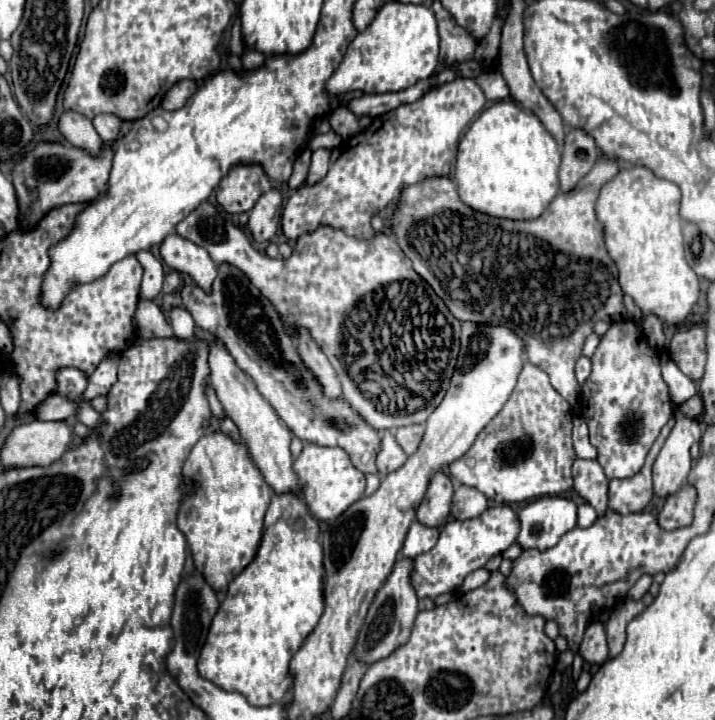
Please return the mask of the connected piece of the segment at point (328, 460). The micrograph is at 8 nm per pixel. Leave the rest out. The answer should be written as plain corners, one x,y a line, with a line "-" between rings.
307,444
299,458
293,462
293,470
299,476
305,504
309,506
311,516
317,520
335,520
355,500
359,500
365,490
365,474
351,464
347,452
341,448
323,448
317,444

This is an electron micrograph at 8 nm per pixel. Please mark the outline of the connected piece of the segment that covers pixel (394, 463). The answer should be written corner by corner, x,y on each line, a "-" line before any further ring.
383,432
381,436
381,450
377,454
377,468
379,476
387,476
389,472
401,468
407,460
407,454
401,450
401,446
395,442
395,436
391,432

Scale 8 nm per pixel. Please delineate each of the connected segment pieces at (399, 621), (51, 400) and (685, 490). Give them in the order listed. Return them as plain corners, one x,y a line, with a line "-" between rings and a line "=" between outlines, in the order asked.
399,556
391,576
377,592
377,596
375,596
375,600
365,616
363,628
359,630
359,636
357,636
353,654
351,654
353,660
363,660
363,664
371,666
375,660
387,658
391,652
395,652
399,646
403,646
409,640
415,616
419,612
417,610
417,594
411,586
411,580
409,580
411,570
413,570
413,560
=
51,394
47,396
47,400
43,400
43,404
39,404
33,412
33,416
37,420
71,420
75,416
77,404
73,404
71,400
=
685,484
679,492
671,494
659,512
659,526
663,530
675,530
675,528
689,526
693,522
695,500
697,500
697,494
691,484

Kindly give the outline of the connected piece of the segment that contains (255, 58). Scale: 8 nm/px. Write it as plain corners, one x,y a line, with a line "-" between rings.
245,48
245,54
243,54
243,66
245,70
251,70
251,68
261,68
265,64
265,56
255,52
255,50
247,50

